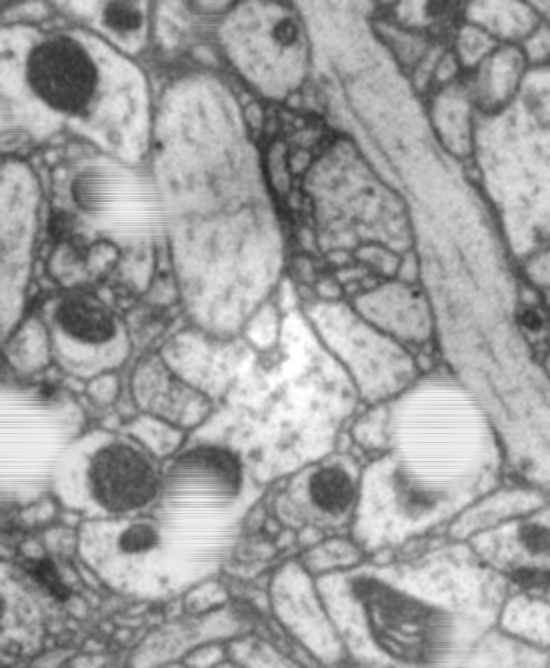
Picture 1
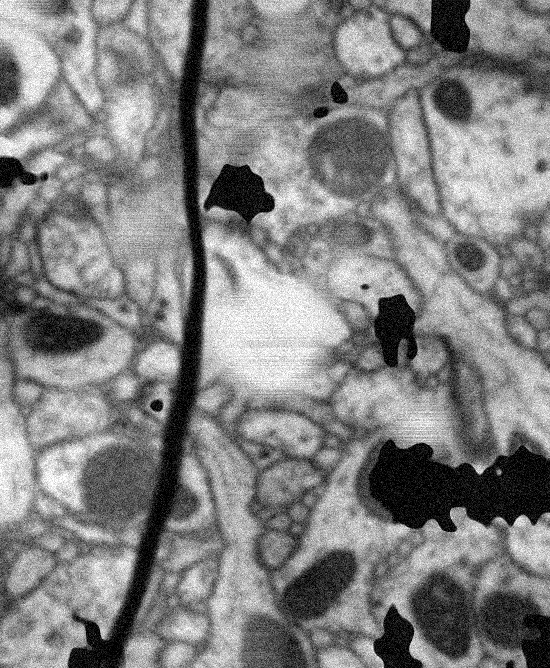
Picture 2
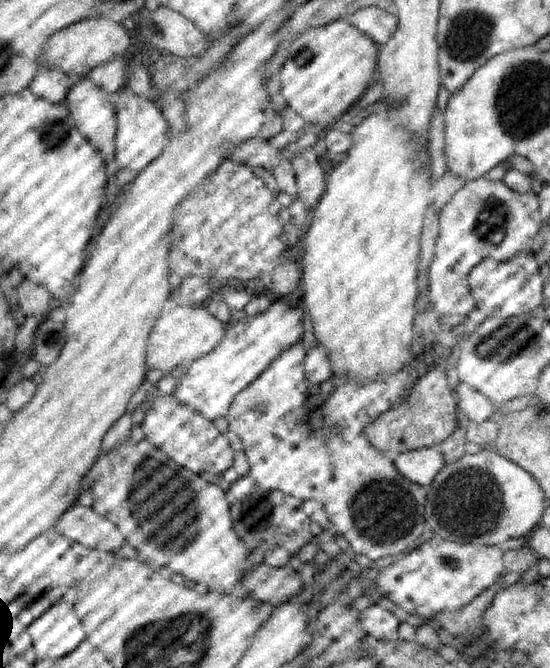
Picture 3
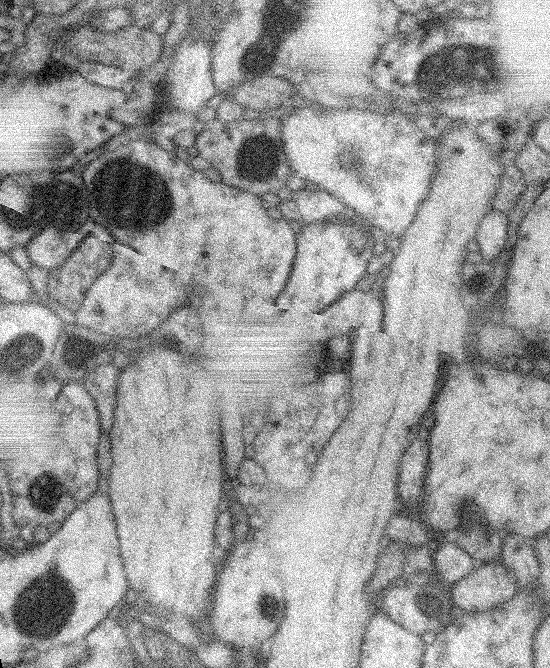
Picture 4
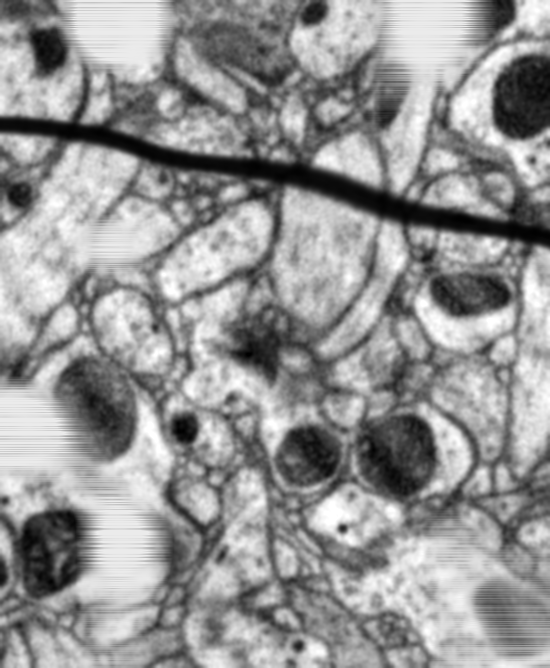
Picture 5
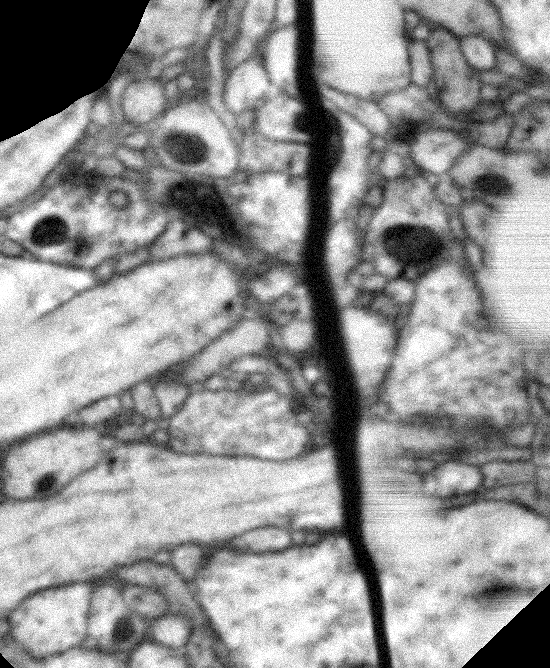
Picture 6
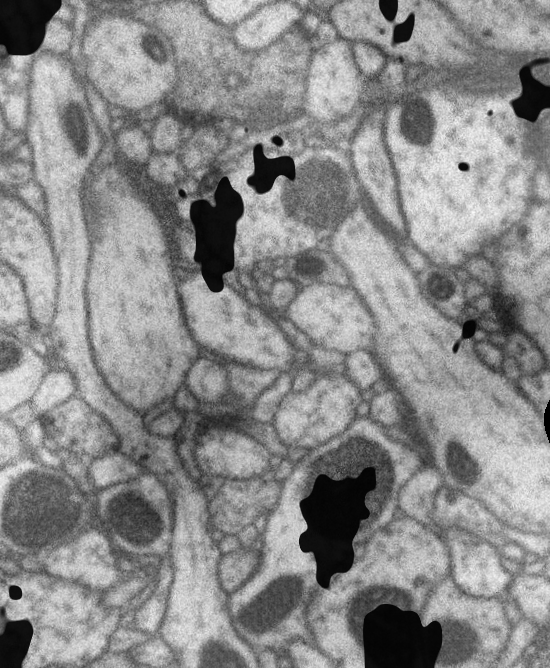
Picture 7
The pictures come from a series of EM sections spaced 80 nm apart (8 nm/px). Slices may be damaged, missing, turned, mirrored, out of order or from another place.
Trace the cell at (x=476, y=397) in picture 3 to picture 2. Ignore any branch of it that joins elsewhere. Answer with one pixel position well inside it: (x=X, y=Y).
(x=161, y=361)

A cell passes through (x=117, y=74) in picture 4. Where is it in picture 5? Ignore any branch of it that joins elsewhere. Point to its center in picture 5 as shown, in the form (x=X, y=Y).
(x=288, y=564)

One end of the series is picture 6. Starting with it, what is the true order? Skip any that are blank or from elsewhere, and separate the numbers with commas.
6, 4, 1, 3, 5, 7, 2

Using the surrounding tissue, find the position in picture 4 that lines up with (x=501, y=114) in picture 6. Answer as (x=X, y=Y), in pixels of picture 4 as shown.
(x=188, y=27)

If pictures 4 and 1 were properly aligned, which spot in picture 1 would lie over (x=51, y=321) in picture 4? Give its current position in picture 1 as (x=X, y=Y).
(x=130, y=353)

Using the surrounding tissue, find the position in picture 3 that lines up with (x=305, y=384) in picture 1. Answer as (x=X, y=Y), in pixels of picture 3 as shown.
(x=279, y=408)

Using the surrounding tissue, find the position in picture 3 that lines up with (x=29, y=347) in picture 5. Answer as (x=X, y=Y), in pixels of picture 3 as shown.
(x=92, y=467)

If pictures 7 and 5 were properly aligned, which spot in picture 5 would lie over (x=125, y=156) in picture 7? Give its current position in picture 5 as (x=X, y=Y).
(x=336, y=133)

